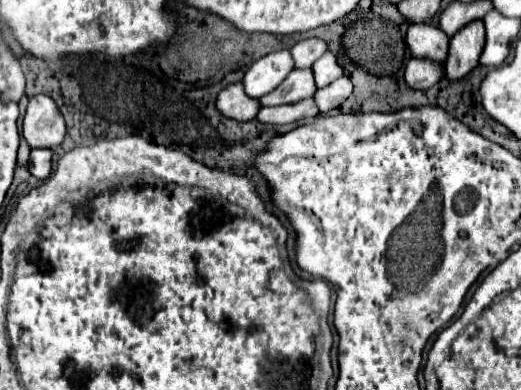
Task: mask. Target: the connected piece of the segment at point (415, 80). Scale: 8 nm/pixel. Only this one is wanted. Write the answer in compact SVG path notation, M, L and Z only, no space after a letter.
M410 59L406 65L406 83L414 89L428 89L444 77L444 65L432 59Z

